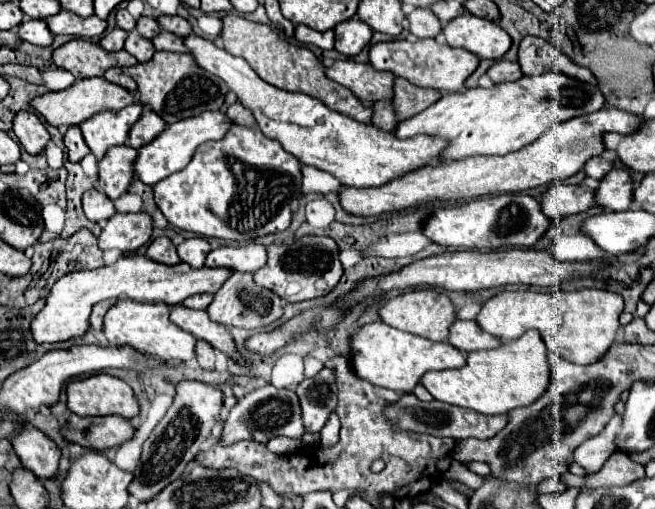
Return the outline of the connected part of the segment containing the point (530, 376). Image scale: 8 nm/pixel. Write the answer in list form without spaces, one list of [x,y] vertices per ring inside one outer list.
[[[527,330],[521,338],[501,344],[499,348],[467,354],[467,362],[463,368],[427,372],[419,384],[423,384],[435,400],[459,408],[471,408],[479,414],[495,416],[535,402],[543,394],[543,390],[547,390],[547,382],[551,378],[549,374],[547,346],[543,346],[537,330]]]

